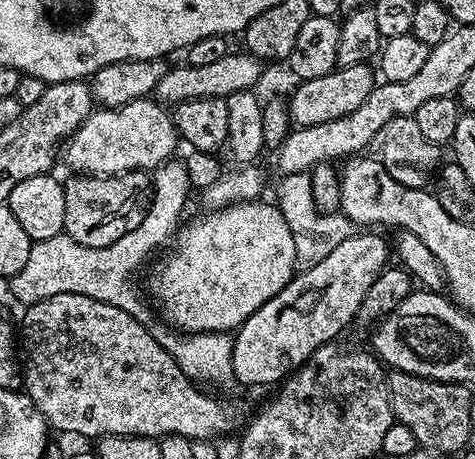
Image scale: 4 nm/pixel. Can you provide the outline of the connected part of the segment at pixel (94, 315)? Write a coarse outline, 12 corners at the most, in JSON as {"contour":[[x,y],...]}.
{"contour":[[22,311],[25,393],[52,431],[203,442],[239,414],[129,312]]}

